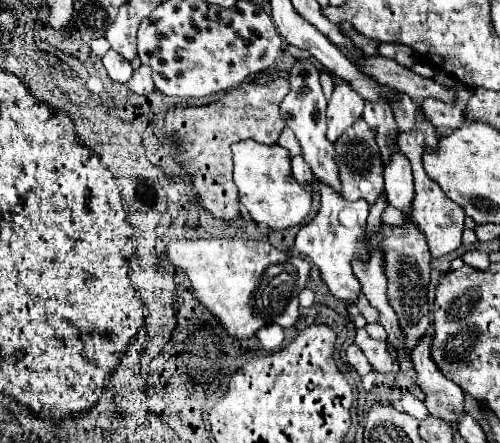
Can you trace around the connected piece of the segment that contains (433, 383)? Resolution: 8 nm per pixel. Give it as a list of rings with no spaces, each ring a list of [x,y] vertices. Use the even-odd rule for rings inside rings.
[[[429,331],[421,335],[421,343],[417,343],[417,347],[413,347],[411,351],[415,369],[419,373],[417,385],[427,395],[425,405],[429,413],[433,413],[435,417],[447,423],[455,423],[463,413],[463,391],[461,387],[457,387],[457,383],[453,383],[451,379],[443,375],[437,363],[433,363],[433,357],[429,355],[431,341],[433,337]]]

